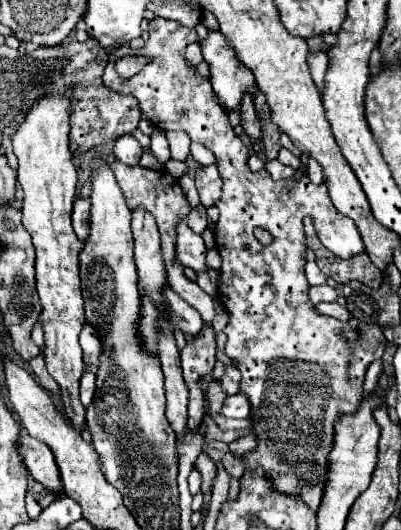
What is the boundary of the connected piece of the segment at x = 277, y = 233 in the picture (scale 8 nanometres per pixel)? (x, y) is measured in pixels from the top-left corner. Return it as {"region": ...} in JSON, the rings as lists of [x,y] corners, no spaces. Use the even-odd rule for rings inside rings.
{"region":[[[155,17],[155,19],[149,21],[149,39],[145,41],[145,45],[143,45],[141,49],[131,49],[129,45],[123,45],[121,49],[115,49],[115,51],[109,55],[109,63],[107,63],[107,67],[105,67],[105,81],[103,81],[103,83],[105,83],[105,87],[109,87],[109,89],[113,89],[113,91],[131,93],[131,95],[139,101],[139,107],[141,107],[141,113],[145,113],[145,119],[147,119],[149,123],[153,123],[155,127],[159,127],[161,131],[169,131],[169,129],[185,131],[185,133],[191,137],[193,143],[205,145],[205,147],[207,147],[209,151],[213,151],[213,155],[217,157],[217,161],[219,161],[217,167],[219,167],[219,173],[221,173],[221,179],[223,179],[223,195],[221,195],[221,199],[219,199],[219,203],[217,203],[221,215],[219,215],[219,221],[217,221],[217,225],[215,225],[215,245],[217,245],[217,251],[219,251],[221,261],[223,261],[223,263],[221,263],[221,269],[219,269],[217,297],[219,297],[219,301],[223,303],[223,307],[225,307],[227,313],[229,313],[229,323],[227,323],[227,327],[225,327],[225,333],[227,333],[225,355],[231,357],[231,359],[237,363],[239,371],[241,371],[241,377],[243,377],[243,379],[241,379],[241,393],[245,393],[247,399],[251,401],[253,433],[255,433],[257,439],[259,439],[257,449],[251,451],[251,453],[247,453],[247,455],[243,455],[243,461],[245,461],[245,467],[251,469],[251,471],[257,469],[257,467],[263,467],[263,469],[265,469],[265,475],[273,481],[273,487],[275,487],[277,491],[283,491],[283,493],[287,493],[287,495],[299,495],[311,509],[317,509],[319,503],[321,503],[321,495],[323,495],[325,479],[327,479],[327,477],[325,477],[325,475],[327,475],[327,455],[329,455],[329,451],[331,451],[331,447],[333,447],[333,423],[335,423],[335,419],[337,419],[339,413],[357,411],[357,407],[359,407],[359,403],[361,403],[361,397],[363,397],[365,371],[367,371],[367,367],[369,367],[375,359],[381,359],[381,355],[383,355],[383,351],[385,351],[385,337],[383,337],[383,331],[381,331],[379,327],[375,327],[375,325],[365,325],[365,323],[359,323],[357,319],[351,319],[349,323],[341,323],[341,321],[337,321],[337,319],[333,317],[325,317],[325,315],[319,315],[319,313],[317,313],[315,305],[311,303],[311,299],[309,299],[309,295],[307,295],[309,283],[307,283],[305,271],[303,271],[303,267],[305,267],[305,257],[303,257],[303,255],[305,255],[305,249],[307,249],[307,245],[305,245],[305,235],[303,235],[303,217],[309,215],[309,217],[313,219],[313,223],[317,225],[317,235],[319,235],[321,243],[323,243],[329,251],[333,251],[337,257],[349,257],[349,255],[353,257],[353,255],[365,251],[365,245],[363,245],[363,241],[361,241],[361,235],[359,235],[355,223],[353,223],[349,217],[341,215],[341,213],[333,207],[333,203],[331,203],[331,199],[329,199],[329,195],[327,195],[327,185],[325,185],[325,183],[313,185],[313,183],[309,181],[307,175],[303,175],[301,181],[295,181],[295,179],[273,181],[271,175],[269,175],[267,171],[251,171],[251,169],[247,167],[249,149],[247,149],[245,143],[235,135],[235,131],[233,131],[233,127],[231,127],[231,123],[229,123],[227,111],[219,105],[219,99],[217,99],[217,95],[213,93],[209,79],[203,77],[203,75],[199,75],[199,73],[195,71],[195,67],[189,67],[189,63],[185,61],[185,47],[187,47],[189,43],[193,43],[193,41],[197,41],[197,31],[195,31],[195,29],[183,27],[183,25],[173,23],[173,21],[165,21],[165,19],[161,19],[161,17]],[[137,53],[141,53],[141,55],[147,55],[147,53],[149,53],[149,55],[153,55],[153,61],[151,61],[149,65],[145,65],[145,69],[143,69],[141,73],[137,73],[133,79],[123,81],[123,79],[117,75],[117,71],[115,71],[115,61],[117,61],[117,57],[121,57],[121,55],[137,55]],[[255,227],[267,229],[267,231],[273,235],[273,243],[267,245],[267,247],[261,245],[261,243],[253,237],[253,229],[255,229]]]}

